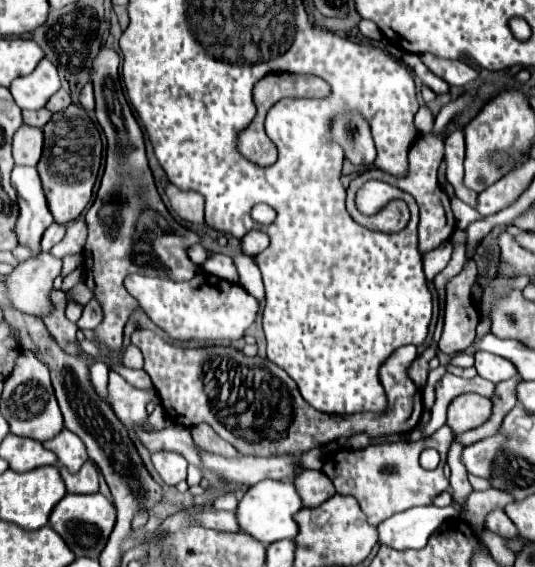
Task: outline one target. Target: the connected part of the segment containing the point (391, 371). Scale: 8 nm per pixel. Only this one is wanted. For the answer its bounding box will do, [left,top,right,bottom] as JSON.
[131,330,421,456]

